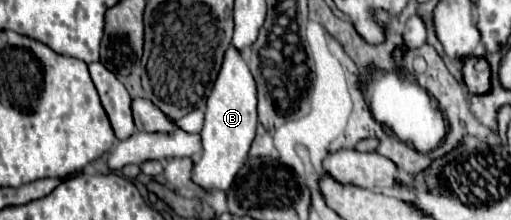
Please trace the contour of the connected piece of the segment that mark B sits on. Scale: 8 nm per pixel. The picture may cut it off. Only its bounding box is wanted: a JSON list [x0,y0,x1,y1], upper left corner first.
[192,45,256,191]

